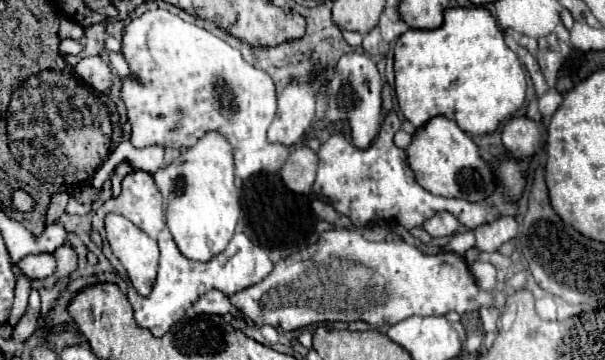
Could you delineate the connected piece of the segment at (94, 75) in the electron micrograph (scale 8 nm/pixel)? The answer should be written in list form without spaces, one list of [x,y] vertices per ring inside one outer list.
[[[96,55],[96,57],[84,57],[76,67],[74,71],[88,83],[92,85],[96,91],[100,93],[106,93],[110,91],[112,83],[114,83],[114,75],[110,71],[110,67],[106,65],[106,61]]]

